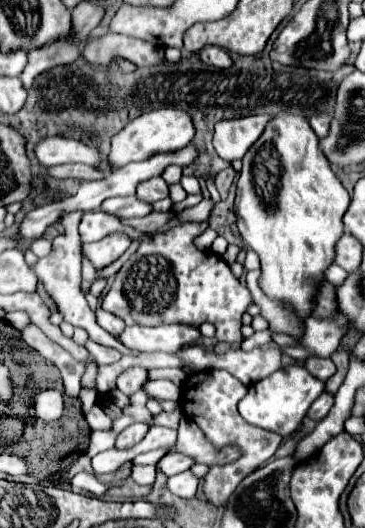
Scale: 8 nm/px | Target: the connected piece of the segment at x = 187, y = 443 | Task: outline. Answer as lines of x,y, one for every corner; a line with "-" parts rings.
182,418
180,426
178,426
176,452
194,458
196,464
208,464
208,466
220,464
220,462
232,462
234,458
238,458
238,450
234,450
234,448
216,450
214,446
210,446
206,442
202,430
188,418

